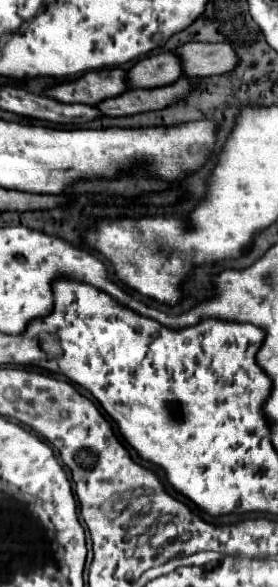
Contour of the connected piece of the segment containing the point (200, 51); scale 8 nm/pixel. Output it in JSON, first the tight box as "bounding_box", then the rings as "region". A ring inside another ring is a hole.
{"bounding_box":[176,43,240,77],"region":[[[186,43],[176,53],[182,57],[184,75],[188,77],[222,75],[236,69],[240,61],[230,43]]]}

